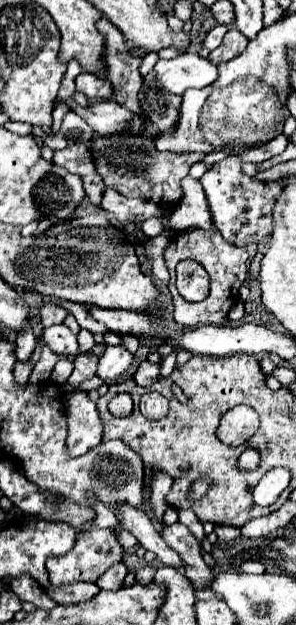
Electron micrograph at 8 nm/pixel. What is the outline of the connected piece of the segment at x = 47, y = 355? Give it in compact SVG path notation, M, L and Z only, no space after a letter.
M47 345L42 348L40 360L35 365L30 377L30 383L46 383L49 381L51 371L59 359L68 358L70 361L75 360L75 356L63 356L53 353Z

